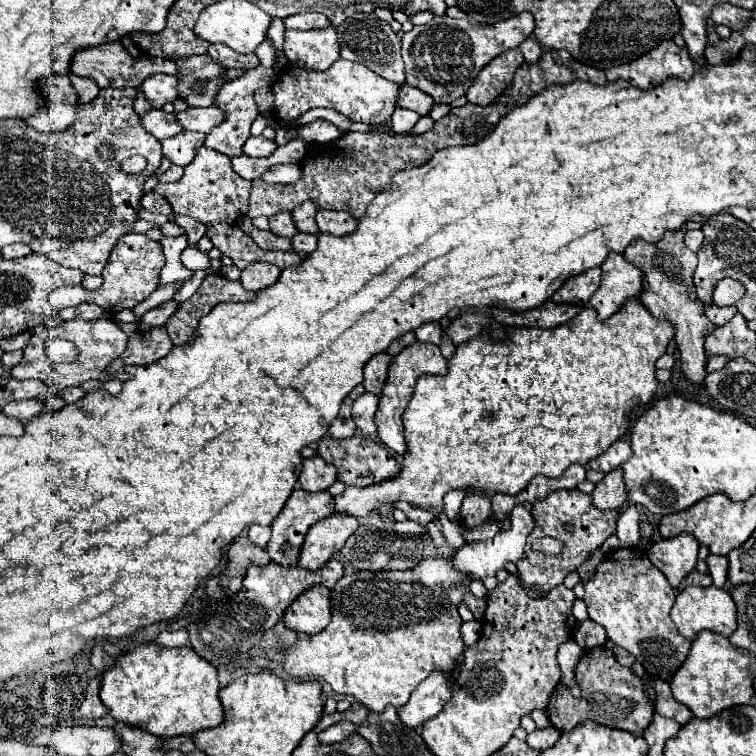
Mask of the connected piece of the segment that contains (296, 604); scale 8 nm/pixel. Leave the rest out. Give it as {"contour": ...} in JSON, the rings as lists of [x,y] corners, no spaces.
{"contour":[[[315,585],[301,593],[283,615],[283,623],[297,633],[319,633],[331,621],[331,591]]]}

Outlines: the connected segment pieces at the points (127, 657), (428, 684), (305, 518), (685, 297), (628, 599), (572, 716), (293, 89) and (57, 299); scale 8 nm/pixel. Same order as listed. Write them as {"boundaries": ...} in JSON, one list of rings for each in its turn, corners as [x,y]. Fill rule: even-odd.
{"boundaries":[[[[149,643],[121,655],[115,667],[103,673],[101,701],[115,721],[139,727],[163,739],[191,735],[201,729],[217,727],[223,721],[217,669],[191,647],[167,649]]],[[[433,671],[411,695],[409,703],[397,709],[401,723],[411,729],[419,729],[427,719],[435,717],[443,705],[451,699],[453,683],[439,671]]],[[[295,489],[289,497],[289,501],[285,503],[285,507],[281,509],[281,513],[277,515],[277,519],[273,519],[271,523],[271,539],[265,547],[267,555],[271,557],[271,563],[283,565],[283,567],[295,567],[299,565],[299,553],[301,553],[301,545],[305,541],[305,535],[309,531],[309,527],[329,515],[335,513],[335,505],[333,505],[333,497],[327,491],[319,491],[319,493],[307,493],[301,489]]],[[[667,231],[659,243],[645,243],[641,239],[633,241],[625,249],[623,255],[639,271],[643,271],[641,303],[651,311],[653,317],[669,319],[675,325],[675,329],[677,329],[675,343],[681,353],[681,369],[689,381],[693,381],[695,385],[701,387],[703,379],[707,375],[707,371],[705,371],[707,355],[705,355],[703,343],[705,343],[705,337],[715,329],[715,325],[705,317],[703,303],[695,295],[693,271],[697,265],[697,255],[685,247],[683,231]]],[[[617,549],[599,567],[593,579],[585,581],[585,597],[589,617],[603,625],[607,639],[613,645],[631,653],[649,675],[671,681],[675,671],[689,655],[691,641],[687,641],[671,621],[671,607],[675,591],[665,575],[647,559],[641,549]]],[[[601,645],[601,647],[593,647],[593,649],[585,651],[575,669],[575,679],[581,687],[579,697],[571,695],[569,689],[559,685],[549,699],[547,715],[553,723],[553,727],[559,729],[561,733],[571,731],[575,725],[579,725],[587,719],[591,719],[599,725],[611,727],[611,729],[621,729],[621,731],[629,731],[629,733],[637,733],[637,735],[643,733],[647,729],[647,725],[651,723],[655,709],[653,709],[651,699],[645,695],[645,685],[643,685],[641,677],[635,675],[631,669],[619,665],[611,649]]],[[[337,59],[327,71],[305,71],[301,67],[293,67],[291,63],[285,65],[275,83],[273,83],[273,95],[275,95],[275,109],[279,123],[287,123],[289,119],[297,119],[305,111],[313,107],[331,107],[337,113],[349,117],[351,121],[371,123],[371,125],[383,125],[391,119],[399,85],[389,83],[383,77],[375,75],[365,65]]],[[[127,233],[113,247],[111,257],[103,269],[105,281],[97,291],[87,291],[81,285],[61,287],[51,293],[51,305],[55,309],[65,309],[65,307],[77,307],[81,303],[95,303],[109,314],[115,314],[123,309],[133,309],[135,305],[139,305],[143,299],[147,299],[159,287],[159,283],[161,283],[159,273],[161,273],[163,265],[165,265],[165,255],[157,241],[149,239],[147,235]]]]}

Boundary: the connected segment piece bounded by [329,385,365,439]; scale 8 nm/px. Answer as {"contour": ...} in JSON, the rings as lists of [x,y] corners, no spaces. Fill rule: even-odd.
{"contour":[[[357,385],[355,387],[355,391],[351,391],[347,397],[345,397],[345,401],[343,401],[343,405],[341,405],[341,411],[339,411],[339,415],[337,415],[337,419],[331,423],[331,427],[329,427],[329,435],[331,437],[351,437],[355,431],[357,431],[357,427],[355,427],[355,423],[353,423],[353,419],[351,419],[351,405],[353,405],[353,401],[359,397],[359,395],[363,395],[365,393],[365,389],[363,389],[363,385]]]}

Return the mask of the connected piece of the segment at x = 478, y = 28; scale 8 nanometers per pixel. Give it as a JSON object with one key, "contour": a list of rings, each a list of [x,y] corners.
{"contour":[[[529,11],[505,21],[497,21],[493,25],[473,25],[467,19],[451,19],[447,15],[435,17],[433,21],[403,33],[407,83],[431,95],[435,103],[451,103],[453,99],[467,93],[473,79],[489,61],[507,49],[519,47],[527,37],[531,37],[533,27],[535,21]]]}

